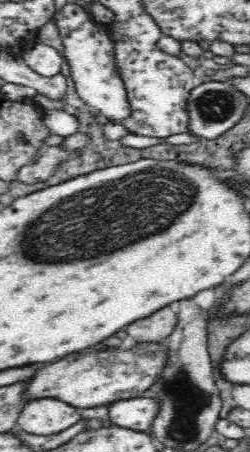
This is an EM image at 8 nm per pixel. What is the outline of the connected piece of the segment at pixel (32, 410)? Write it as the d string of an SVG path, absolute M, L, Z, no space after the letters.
M39 398L23 408L17 428L33 436L53 436L75 426L79 420L81 416L75 406L55 398Z

